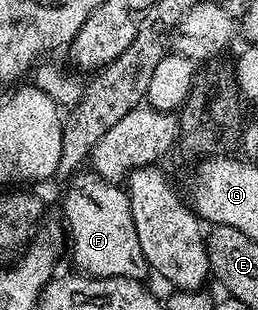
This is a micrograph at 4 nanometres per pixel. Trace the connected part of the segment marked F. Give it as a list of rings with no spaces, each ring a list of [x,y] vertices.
[[[90,169],[80,170],[70,176],[67,196],[63,199],[63,219],[66,234],[69,236],[69,255],[83,273],[106,273],[120,275],[126,279],[146,280],[149,275],[147,258],[141,253],[141,241],[137,241],[137,229],[133,229],[131,202],[122,186],[105,181]]]

